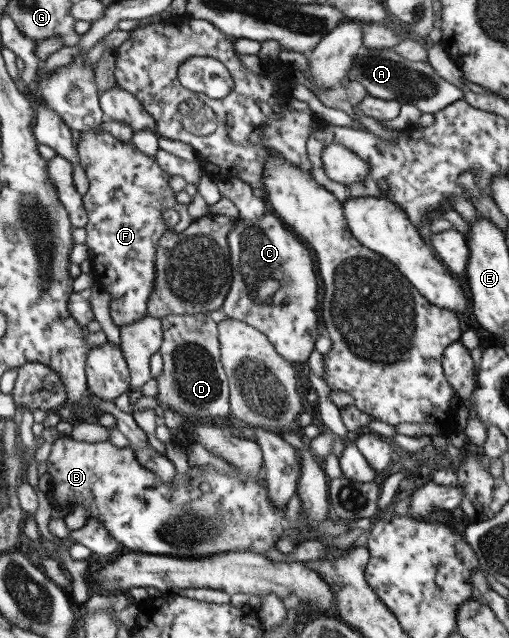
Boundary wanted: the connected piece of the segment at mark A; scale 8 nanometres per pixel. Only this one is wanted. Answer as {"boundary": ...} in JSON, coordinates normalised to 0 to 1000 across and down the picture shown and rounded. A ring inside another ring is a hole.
{"boundary":[[[768,75],[707,82],[684,108],[682,124],[707,130],[717,138],[719,150],[813,163],[829,177],[855,179],[912,152],[912,144],[876,122],[864,121],[841,94],[806,96]]]}

